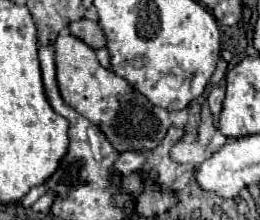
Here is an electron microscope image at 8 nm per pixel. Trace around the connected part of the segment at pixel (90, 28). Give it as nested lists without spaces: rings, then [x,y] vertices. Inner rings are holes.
[[[82,18],[82,20],[72,22],[72,24],[70,24],[70,34],[74,34],[74,36],[80,38],[80,40],[84,40],[84,42],[86,42],[90,48],[94,48],[94,50],[106,46],[104,32],[100,30],[100,24],[94,22],[94,20]]]

